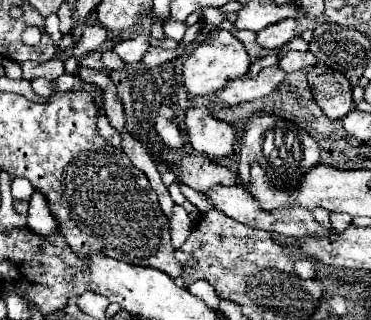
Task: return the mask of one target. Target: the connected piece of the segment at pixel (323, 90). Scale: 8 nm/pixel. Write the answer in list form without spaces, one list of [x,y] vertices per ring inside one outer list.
[[[316,63],[312,71],[308,71],[308,85],[314,95],[314,101],[328,119],[340,121],[354,109],[352,87],[340,71]]]

